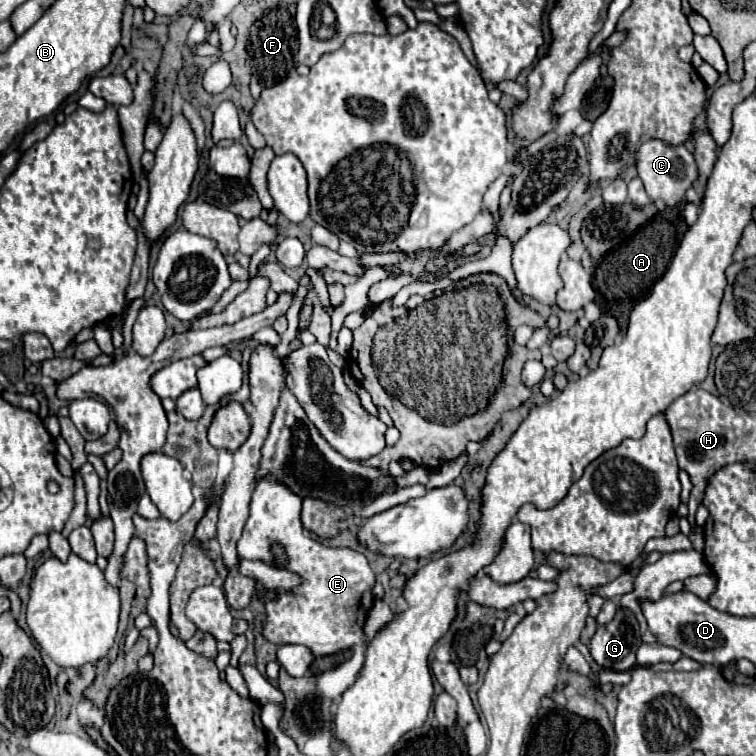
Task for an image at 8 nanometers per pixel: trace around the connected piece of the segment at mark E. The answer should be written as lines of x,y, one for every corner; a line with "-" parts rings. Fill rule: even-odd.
273,477
259,481
253,491
253,521
245,525
243,537
237,541
237,553
243,559
293,571
303,579
303,583
293,589
275,589
277,599
267,597
267,589
255,581
255,591
265,605
261,633
267,641
275,645
305,645
315,657
367,643
363,625
373,605
375,575
365,555
353,549
331,549
305,535
301,525
301,499
-
273,545
285,549
287,563
275,561
271,553

